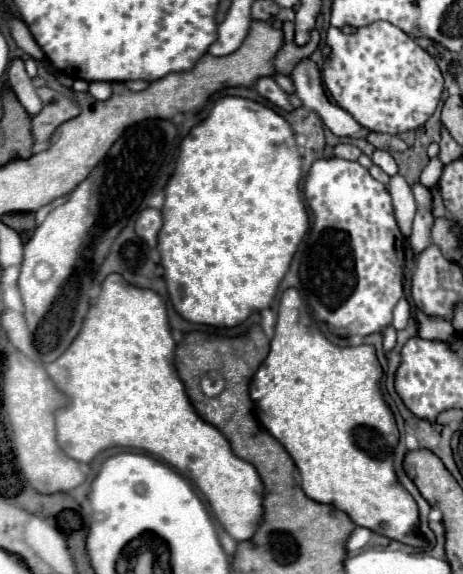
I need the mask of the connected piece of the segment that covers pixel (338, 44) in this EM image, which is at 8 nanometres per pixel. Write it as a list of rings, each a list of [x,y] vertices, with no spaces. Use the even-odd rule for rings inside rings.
[[[376,21],[356,29],[354,35],[344,35],[340,29],[330,27],[326,35],[326,45],[330,47],[330,53],[322,67],[322,81],[336,103],[344,111],[348,111],[362,127],[378,133],[396,135],[404,131],[414,131],[416,127],[424,125],[426,119],[436,111],[444,89],[444,77],[436,61],[396,25],[388,21]]]

